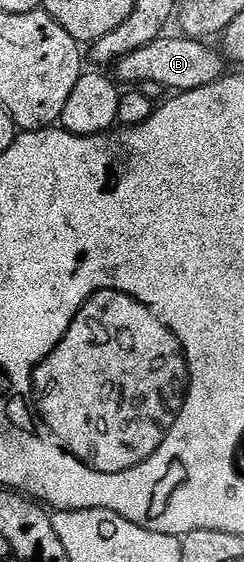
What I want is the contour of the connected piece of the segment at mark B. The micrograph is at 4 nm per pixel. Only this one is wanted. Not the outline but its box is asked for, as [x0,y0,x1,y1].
[115,35,226,91]

